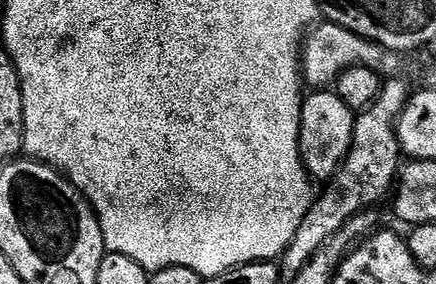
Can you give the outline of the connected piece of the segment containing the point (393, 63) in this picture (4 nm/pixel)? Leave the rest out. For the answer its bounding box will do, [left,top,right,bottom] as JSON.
[300,22,402,89]

